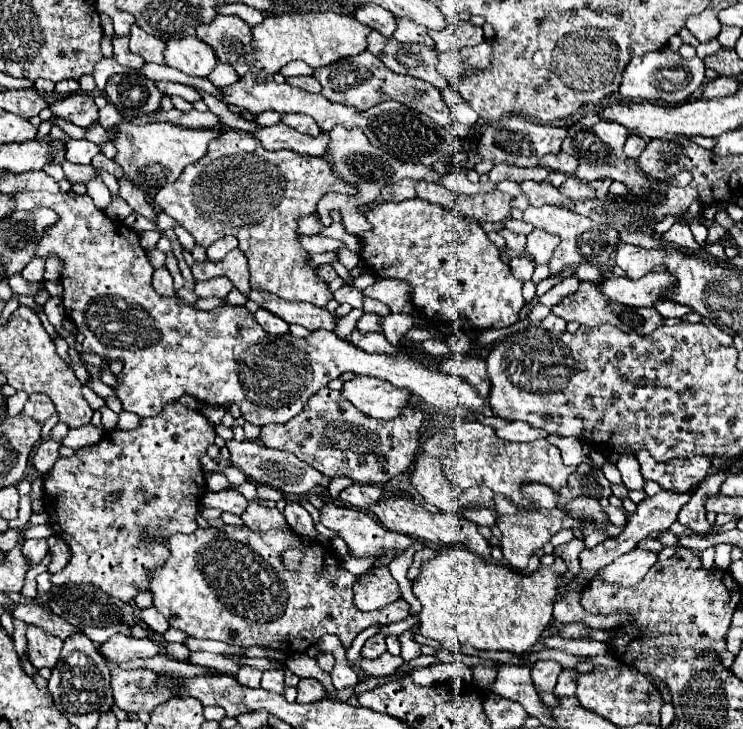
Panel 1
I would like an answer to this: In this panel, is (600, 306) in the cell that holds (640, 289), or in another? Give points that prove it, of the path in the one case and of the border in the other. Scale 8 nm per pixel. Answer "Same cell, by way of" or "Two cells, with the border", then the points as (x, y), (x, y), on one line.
Two cells, with the border (600, 283), (600, 289), (604, 297), (614, 301), (614, 303), (621, 303), (633, 308), (653, 306)

